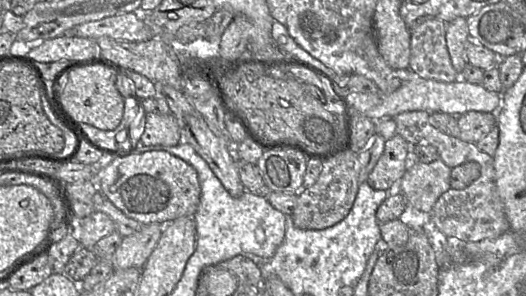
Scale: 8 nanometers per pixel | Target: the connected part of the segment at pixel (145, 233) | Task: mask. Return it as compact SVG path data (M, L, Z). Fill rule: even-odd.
M150 223L144 224L140 231L123 237L120 246L111 257L113 270L142 269L157 245L162 231L162 224Z

